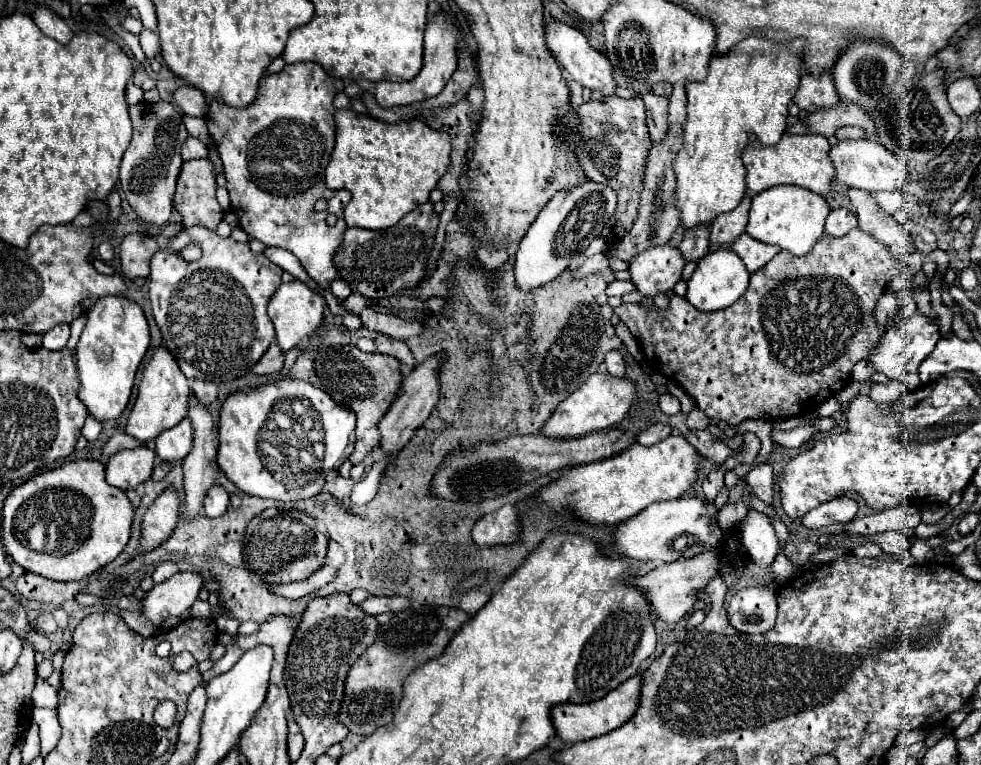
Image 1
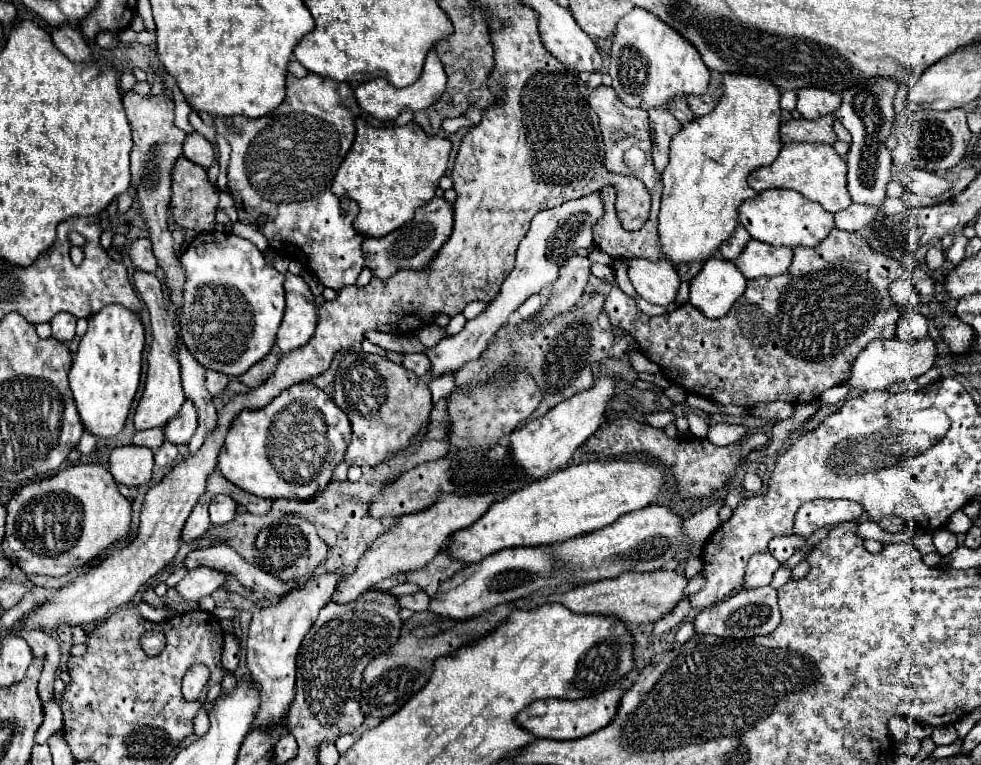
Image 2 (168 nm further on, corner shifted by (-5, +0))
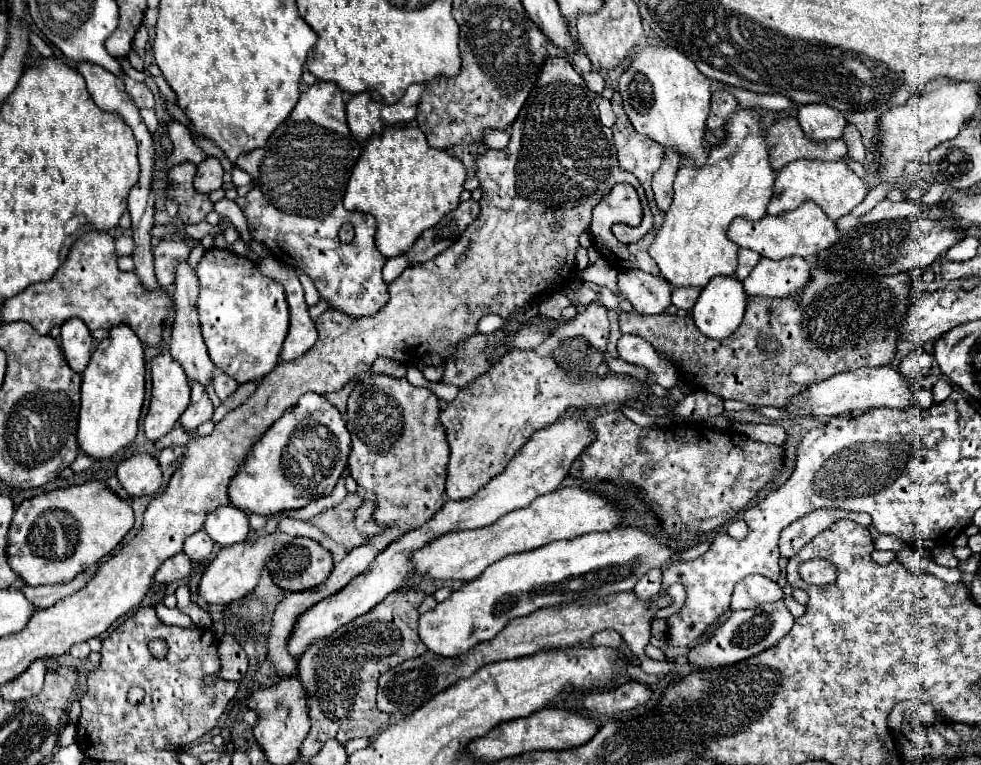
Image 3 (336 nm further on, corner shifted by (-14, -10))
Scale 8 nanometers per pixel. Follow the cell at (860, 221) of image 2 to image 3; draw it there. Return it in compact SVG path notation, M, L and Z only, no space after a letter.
M904 199L904 201L880 201L870 213L866 213L860 223L872 223L872 221L884 221L884 219L904 219L904 217L914 217L918 213L918 207L910 201L910 199Z

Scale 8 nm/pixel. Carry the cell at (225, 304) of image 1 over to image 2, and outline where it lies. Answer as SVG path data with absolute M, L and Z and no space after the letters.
M201 233L193 239L185 253L179 259L185 271L185 287L179 311L179 339L187 351L203 363L205 369L225 373L229 377L239 377L251 365L261 361L271 347L275 345L275 333L283 319L285 295L283 281L285 275L269 267L263 259L263 253L247 239L241 239L233 233Z

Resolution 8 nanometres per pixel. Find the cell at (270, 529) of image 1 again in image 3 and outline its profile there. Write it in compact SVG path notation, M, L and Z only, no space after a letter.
M294 537L292 541L276 549L276 553L266 563L266 569L270 571L272 581L284 591L306 591L306 589L318 587L322 581L328 579L332 567L334 567L334 561L330 551L326 551L318 541L312 541L306 537Z

